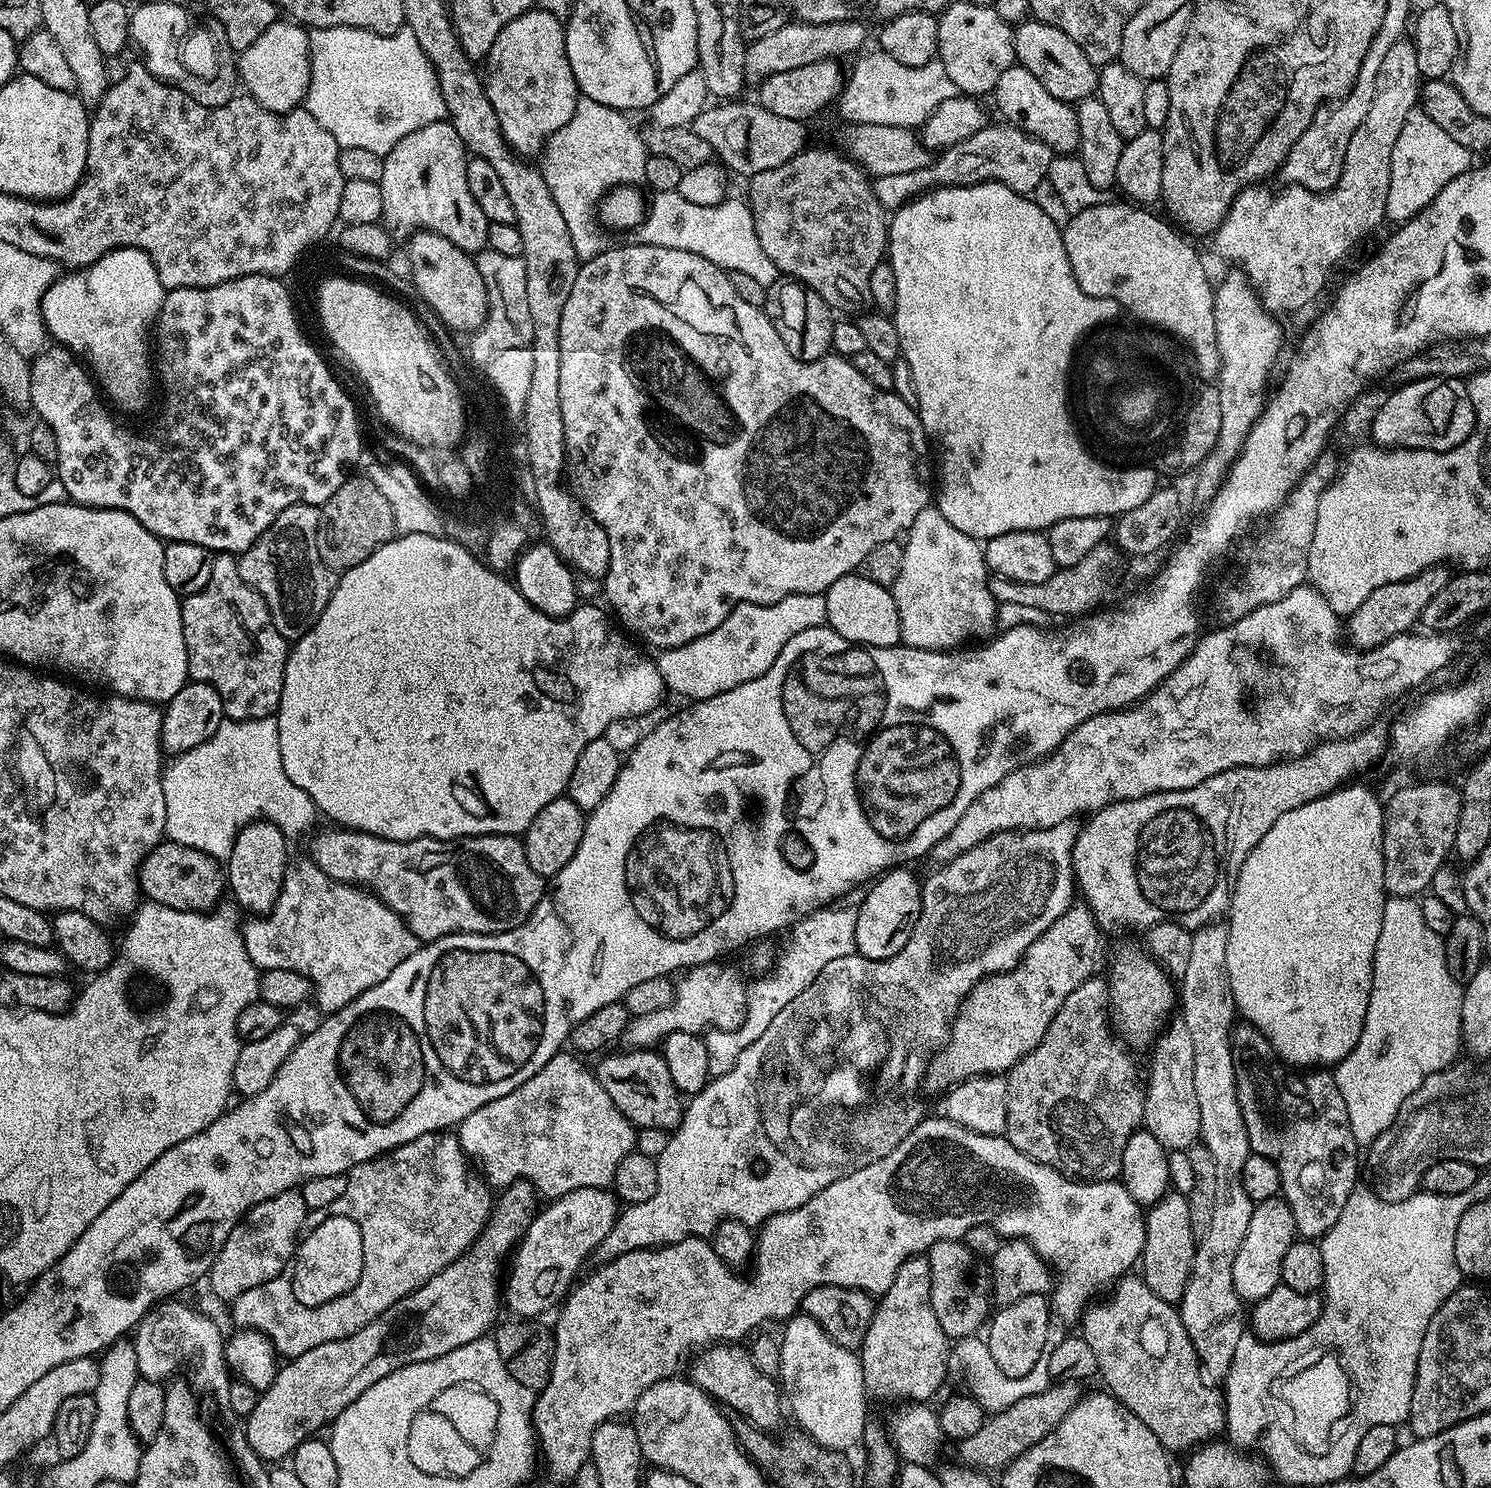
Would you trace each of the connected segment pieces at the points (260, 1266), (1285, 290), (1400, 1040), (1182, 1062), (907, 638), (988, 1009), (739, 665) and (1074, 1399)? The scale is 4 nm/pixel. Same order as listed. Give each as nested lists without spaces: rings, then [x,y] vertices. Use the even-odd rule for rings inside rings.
[[[296,1190],[283,1192],[249,1208],[219,1245],[220,1249],[215,1249],[216,1257],[214,1252],[213,1260],[210,1260],[214,1274],[206,1274],[206,1278],[230,1278],[230,1302],[246,1294],[246,1290],[254,1290],[254,1286],[262,1286],[267,1280],[273,1280],[291,1261],[309,1212]]]
[[[1401,38],[1387,51],[1386,58],[1378,70],[1374,102],[1362,126],[1354,130],[1350,146],[1346,146],[1346,158],[1338,182],[1328,192],[1312,192],[1309,188],[1285,187],[1264,208],[1264,200],[1255,196],[1255,191],[1240,192],[1232,202],[1224,220],[1214,233],[1216,244],[1232,260],[1237,260],[1249,281],[1255,284],[1258,295],[1265,308],[1273,314],[1296,312],[1304,308],[1324,288],[1324,279],[1328,271],[1363,238],[1372,232],[1380,223],[1385,223],[1384,207],[1390,184],[1390,158],[1394,154],[1394,142],[1406,126],[1406,118],[1411,116],[1421,95],[1422,77],[1418,70],[1418,58],[1411,39]]]
[[[1411,896],[1385,899],[1382,934],[1378,934],[1378,946],[1374,946],[1372,989],[1364,1029],[1354,1050],[1350,1050],[1350,1054],[1346,1054],[1346,1058],[1334,1068],[1336,1085],[1342,1094],[1342,1102],[1346,1102],[1348,1125],[1357,1145],[1367,1146],[1375,1142],[1378,1134],[1394,1122],[1402,1102],[1430,1074],[1457,1063],[1459,1056],[1456,1055],[1462,1052],[1460,1007],[1463,997],[1461,981],[1454,979],[1446,966],[1443,939],[1426,926],[1419,899]]]
[[[1176,1022],[1155,1041],[1152,1052],[1152,1073],[1146,1076],[1143,1127],[1166,1150],[1187,1150],[1201,1139],[1199,1102],[1194,1092],[1194,1042],[1182,1022]]]
[[[935,506],[922,509],[918,518],[914,518],[903,545],[901,569],[890,589],[898,606],[901,641],[909,648],[921,648],[927,652],[951,652],[972,642],[967,640],[975,636],[987,637],[987,632],[996,624],[998,601],[990,587],[983,547],[978,546],[972,537],[962,534],[962,530],[954,530],[954,526],[942,518],[940,509]]]
[[[1087,906],[1079,907],[1068,908],[1056,921],[1053,919],[1048,929],[1024,951],[1024,957],[1009,972],[985,976],[968,991],[968,996],[962,1001],[950,1025],[950,1035],[939,1053],[941,1056],[932,1068],[938,1087],[947,1089],[974,1076],[1007,1073],[1022,1057],[1030,1054],[1030,1050],[1034,1050],[1038,1042],[1042,1042],[1042,1034],[1046,1034],[1050,1022],[1054,1022],[1054,1014],[1058,1014],[1058,1006],[1066,1002],[1070,990],[1074,990],[1097,971],[1096,955],[1100,952],[1102,932],[1092,909]]]
[[[794,594],[773,604],[737,604],[710,634],[659,653],[658,667],[664,687],[669,693],[685,696],[688,702],[734,690],[734,686],[766,674],[766,670],[774,666],[774,658],[782,654],[782,646],[786,646],[794,634],[821,627],[827,618],[826,602],[821,594]]]
[[[1077,1380],[1057,1381],[1044,1391],[1022,1398],[1006,1410],[993,1413],[985,1419],[982,1429],[973,1438],[959,1441],[959,1461],[967,1467],[979,1470],[1003,1469],[1060,1424],[1062,1418],[1082,1399],[1080,1388],[1081,1383]]]

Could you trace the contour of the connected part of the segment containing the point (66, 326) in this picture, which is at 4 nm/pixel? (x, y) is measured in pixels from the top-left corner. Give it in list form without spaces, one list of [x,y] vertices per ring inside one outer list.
[[[117,248],[98,263],[73,271],[68,274],[72,276],[57,279],[48,288],[48,304],[44,304],[44,312],[48,312],[46,331],[55,343],[68,340],[72,348],[80,348],[96,364],[96,372],[104,376],[104,384],[108,384],[116,360],[124,360],[124,356],[140,360],[140,368],[144,368],[144,344],[140,344],[140,336],[149,332],[155,319],[162,286],[158,276],[152,276],[153,270],[150,258],[142,250]]]

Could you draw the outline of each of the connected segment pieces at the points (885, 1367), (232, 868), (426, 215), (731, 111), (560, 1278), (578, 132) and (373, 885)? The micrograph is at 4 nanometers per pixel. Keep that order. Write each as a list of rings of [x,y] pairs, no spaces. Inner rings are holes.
[[[927,1255],[912,1256],[894,1274],[890,1290],[886,1290],[875,1305],[872,1321],[866,1330],[864,1343],[858,1349],[860,1365],[864,1371],[864,1386],[880,1400],[894,1402],[928,1402],[944,1384],[944,1375],[948,1372],[950,1360],[950,1338],[938,1326],[934,1318],[934,1306],[930,1306],[930,1266]]]
[[[257,820],[241,828],[232,841],[232,851],[226,857],[226,884],[236,895],[236,900],[248,914],[267,914],[272,911],[280,892],[284,889],[284,874],[289,867],[288,844],[283,830],[269,824],[267,820]]]
[[[451,122],[443,126],[426,125],[407,134],[384,156],[384,173],[379,182],[382,192],[393,192],[404,200],[409,199],[408,204],[412,208],[396,208],[392,198],[385,199],[383,219],[392,224],[417,224],[417,229],[437,232],[464,252],[475,254],[485,251],[490,224],[481,217],[466,186],[468,160],[460,140],[463,140],[461,133],[454,130]],[[399,160],[404,160],[400,164],[404,172],[392,172]],[[420,180],[424,180],[424,188],[418,189],[416,196],[412,196],[412,188],[418,187]]]
[[[724,102],[721,108],[705,107],[699,118],[696,119],[690,128],[697,135],[701,136],[711,146],[713,153],[718,155],[719,161],[731,172],[738,172],[742,168],[742,156],[746,156],[748,163],[754,163],[753,167],[758,170],[782,166],[782,162],[790,162],[799,152],[803,152],[806,147],[804,141],[805,125],[799,120],[787,120],[778,118],[778,114],[770,114],[770,110],[761,108],[759,103],[752,104],[732,104],[736,102]]]
[[[579,1188],[565,1196],[555,1197],[549,1204],[552,1204],[549,1208],[541,1207],[532,1217],[532,1225],[524,1231],[524,1237],[511,1257],[508,1288],[506,1284],[506,1308],[512,1311],[509,1313],[520,1318],[540,1318],[543,1312],[550,1311],[552,1307],[555,1309],[565,1299],[577,1279],[576,1271],[587,1256],[591,1257],[595,1253],[606,1234],[610,1234],[618,1215],[618,1201],[608,1188]]]
[[[578,110],[572,115],[570,122],[566,122],[566,126],[562,126],[562,130],[558,130],[554,135],[548,137],[542,148],[544,157],[541,158],[540,164],[538,163],[538,171],[544,177],[554,202],[558,202],[562,214],[567,218],[575,218],[580,212],[584,212],[584,208],[596,208],[592,203],[592,196],[600,196],[600,188],[605,188],[604,184],[616,187],[612,180],[616,180],[616,168],[620,168],[620,156],[628,156],[628,152],[632,152],[632,148],[641,148],[645,144],[640,136],[636,136],[631,122],[624,120],[623,111],[592,111],[596,112]]]
[[[332,830],[325,836],[320,836],[316,840],[316,853],[314,859],[317,866],[332,880],[338,880],[342,884],[351,884],[353,886],[365,886],[375,895],[379,896],[384,903],[391,906],[395,912],[403,918],[408,927],[412,929],[417,941],[431,942],[440,939],[442,936],[450,936],[462,932],[477,932],[483,936],[488,936],[492,932],[505,932],[515,928],[521,923],[520,908],[516,905],[516,896],[512,893],[512,888],[508,885],[508,880],[504,877],[504,872],[500,868],[521,868],[526,865],[526,854],[521,841],[514,836],[461,836],[459,840],[434,840],[425,838],[423,840],[383,840],[380,836],[371,836],[365,832],[354,832],[351,830]],[[505,844],[508,849],[505,852],[496,852]]]

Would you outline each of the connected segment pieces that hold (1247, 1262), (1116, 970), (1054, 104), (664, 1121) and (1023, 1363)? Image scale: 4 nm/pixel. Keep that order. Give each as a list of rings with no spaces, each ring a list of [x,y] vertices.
[[[1279,1195],[1261,1200],[1255,1205],[1247,1227],[1246,1238],[1242,1246],[1238,1246],[1238,1254],[1234,1254],[1232,1281],[1234,1290],[1240,1295],[1241,1301],[1255,1302],[1262,1299],[1270,1290],[1280,1285],[1282,1258],[1286,1250],[1290,1250],[1293,1240],[1297,1239],[1296,1223],[1290,1206]]]
[[[1128,952],[1112,964],[1110,1020],[1121,1037],[1124,1035],[1136,1048],[1147,1049],[1161,1035],[1164,1019],[1172,1012],[1172,1004],[1174,1008],[1174,984],[1151,955],[1141,952]]]
[[[1019,66],[1007,68],[1002,78],[998,78],[994,89],[995,96],[997,110],[1013,128],[1021,128],[1027,136],[1033,136],[1056,154],[1075,153],[1079,149],[1080,135],[1075,107],[1067,100],[1054,98],[1054,94],[1050,94],[1050,90],[1046,90],[1046,86],[1042,86],[1042,82],[1038,82],[1038,78],[1030,74],[1030,70]]]
[[[656,1050],[627,1051],[621,1056],[605,1055],[605,1060],[595,1065],[596,1080],[610,1094],[614,1107],[637,1129],[661,1128],[664,1134],[671,1133],[680,1125],[682,1094],[666,1070],[663,1055]]]
[[[1026,1294],[1026,1298],[1018,1298],[1018,1302],[997,1307],[991,1313],[986,1324],[986,1341],[990,1355],[1002,1373],[1010,1378],[1020,1378],[1030,1373],[1039,1355],[1045,1352],[1050,1344],[1048,1316],[1050,1317],[1050,1300],[1045,1294]]]

